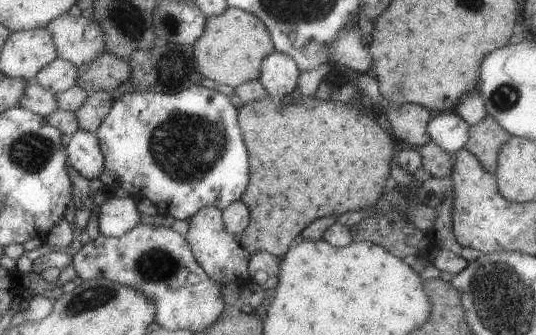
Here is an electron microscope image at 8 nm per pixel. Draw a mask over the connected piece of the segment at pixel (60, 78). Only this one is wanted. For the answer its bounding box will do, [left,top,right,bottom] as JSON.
[36,58,80,94]

